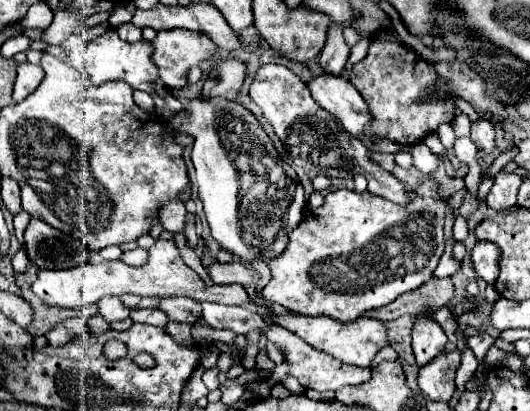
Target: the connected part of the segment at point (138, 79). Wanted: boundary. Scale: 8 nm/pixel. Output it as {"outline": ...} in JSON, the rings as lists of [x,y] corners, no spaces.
{"outline":[[[110,28],[104,36],[96,38],[86,48],[86,70],[88,70],[88,74],[90,74],[94,84],[104,84],[104,82],[112,82],[112,80],[124,80],[134,90],[148,92],[156,102],[156,114],[160,118],[170,118],[170,116],[174,116],[176,112],[182,110],[182,104],[180,104],[180,100],[174,98],[172,90],[170,88],[162,90],[158,68],[152,62],[152,44],[146,42],[146,40],[140,40],[136,44],[128,44],[128,42],[118,38],[114,28]]]}

